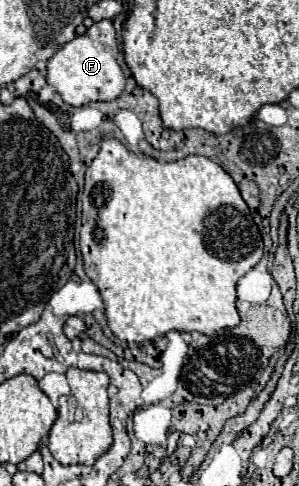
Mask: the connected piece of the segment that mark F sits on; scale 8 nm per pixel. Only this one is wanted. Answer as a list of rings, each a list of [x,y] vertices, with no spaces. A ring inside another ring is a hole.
[[[112,20],[94,22],[86,34],[76,36],[72,42],[62,46],[50,60],[48,60],[48,84],[56,88],[62,100],[70,106],[84,106],[96,100],[116,100],[124,90],[124,74],[116,62],[118,44]]]

